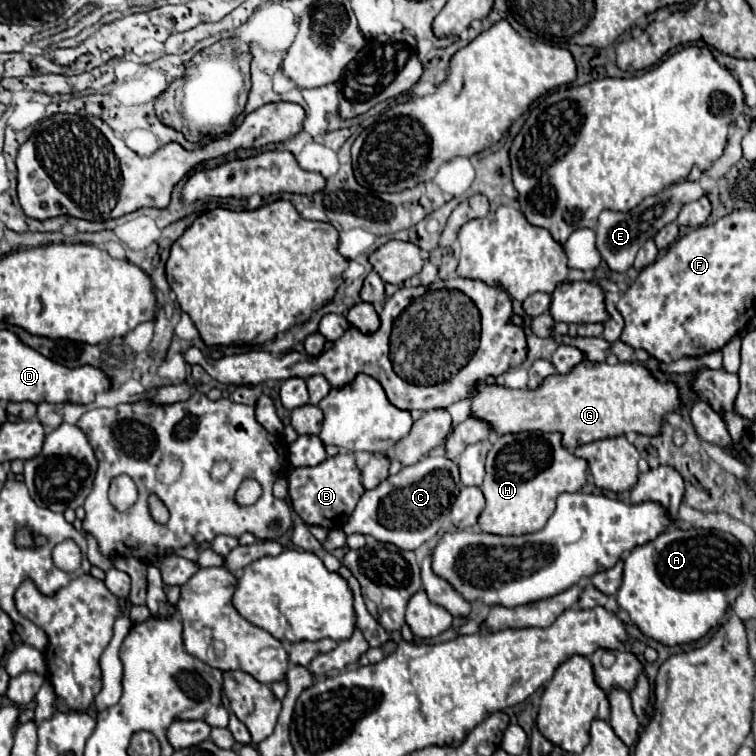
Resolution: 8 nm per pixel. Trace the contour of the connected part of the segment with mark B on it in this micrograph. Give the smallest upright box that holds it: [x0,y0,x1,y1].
[288,452,364,528]

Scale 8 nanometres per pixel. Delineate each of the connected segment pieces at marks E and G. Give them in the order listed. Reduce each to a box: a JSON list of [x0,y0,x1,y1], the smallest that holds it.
[[596,180,708,272],[470,360,680,450]]

